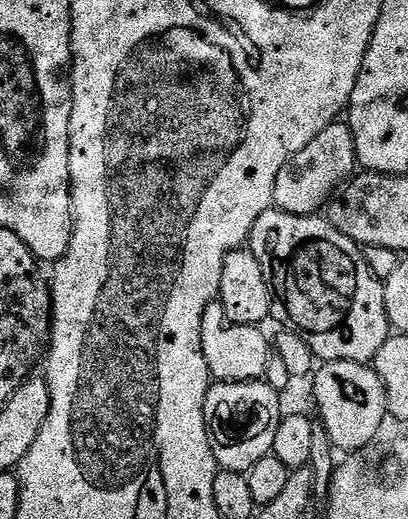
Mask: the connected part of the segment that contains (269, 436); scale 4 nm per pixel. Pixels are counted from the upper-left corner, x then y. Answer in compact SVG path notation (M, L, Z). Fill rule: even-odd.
M246 380L245 382L212 383L209 394L205 398L205 422L213 441L211 449L215 455L216 465L222 470L233 470L246 474L261 458L272 455L273 438L277 438L277 426L285 409L279 405L280 393L275 392L263 380Z

